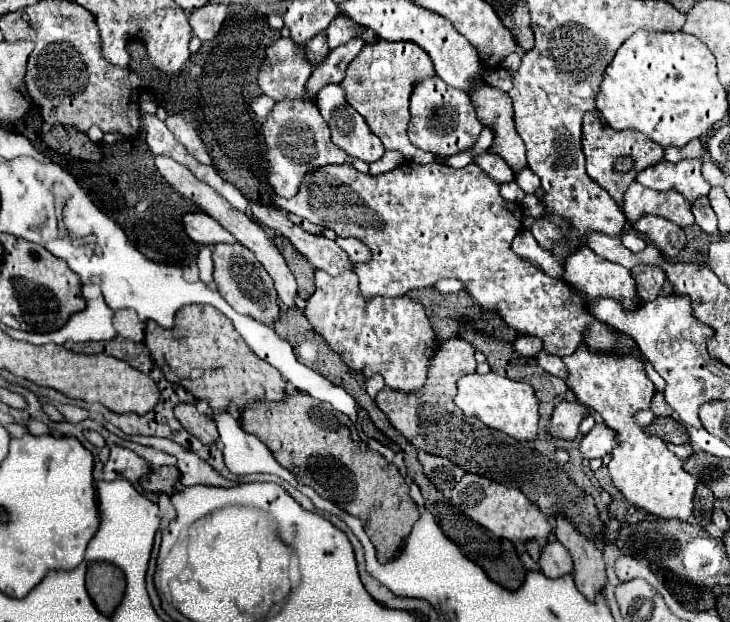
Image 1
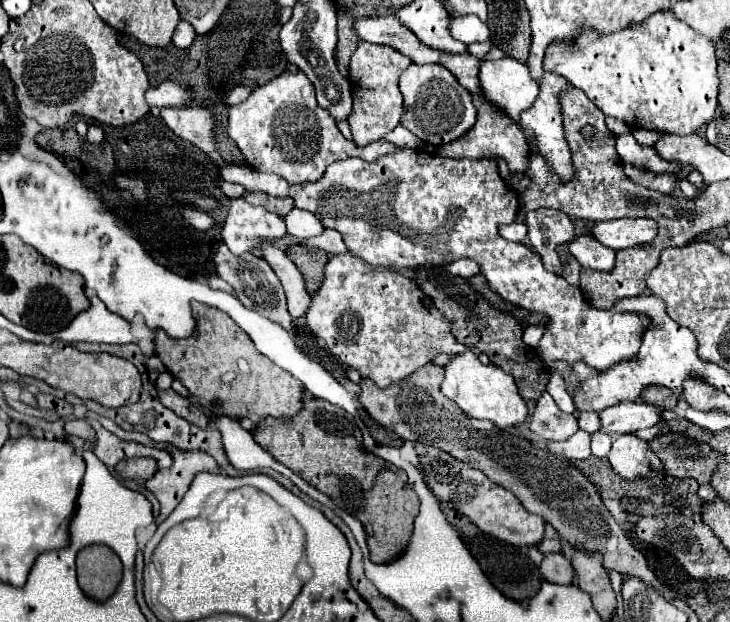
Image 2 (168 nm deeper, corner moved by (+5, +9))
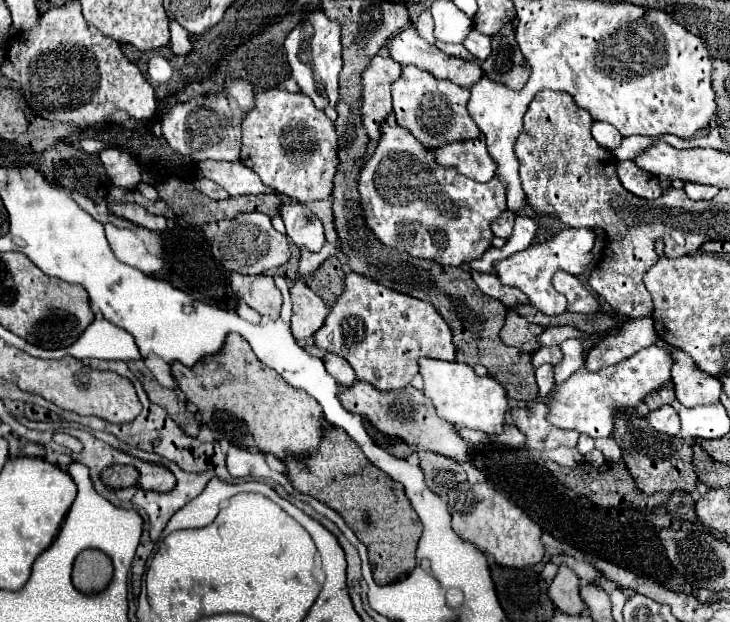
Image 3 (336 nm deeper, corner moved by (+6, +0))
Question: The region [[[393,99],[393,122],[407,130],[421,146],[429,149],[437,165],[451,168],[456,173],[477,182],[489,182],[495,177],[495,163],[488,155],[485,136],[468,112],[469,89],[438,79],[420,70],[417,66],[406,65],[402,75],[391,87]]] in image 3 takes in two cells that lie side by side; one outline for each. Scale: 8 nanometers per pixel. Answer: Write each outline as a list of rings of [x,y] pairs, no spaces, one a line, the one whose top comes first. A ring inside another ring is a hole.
[[[406,65],[402,75],[391,87],[393,99],[393,122],[407,130],[421,146],[431,150],[451,144],[477,139],[480,128],[468,112],[469,89],[453,84],[448,80],[438,79],[420,70],[417,66]]]
[[[484,135],[472,141],[452,142],[430,151],[437,165],[451,168],[467,178],[489,182],[495,177],[495,163],[488,155]]]

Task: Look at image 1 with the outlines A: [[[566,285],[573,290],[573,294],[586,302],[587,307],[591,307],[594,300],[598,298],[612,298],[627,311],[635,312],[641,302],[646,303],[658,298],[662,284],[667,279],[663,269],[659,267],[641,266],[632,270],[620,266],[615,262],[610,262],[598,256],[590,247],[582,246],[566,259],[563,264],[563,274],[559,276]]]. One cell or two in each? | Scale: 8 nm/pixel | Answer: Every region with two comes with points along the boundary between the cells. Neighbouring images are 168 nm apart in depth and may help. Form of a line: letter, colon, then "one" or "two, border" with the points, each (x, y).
A: two, border (631, 270), (630, 273), (636, 284), (637, 296), (642, 301)

